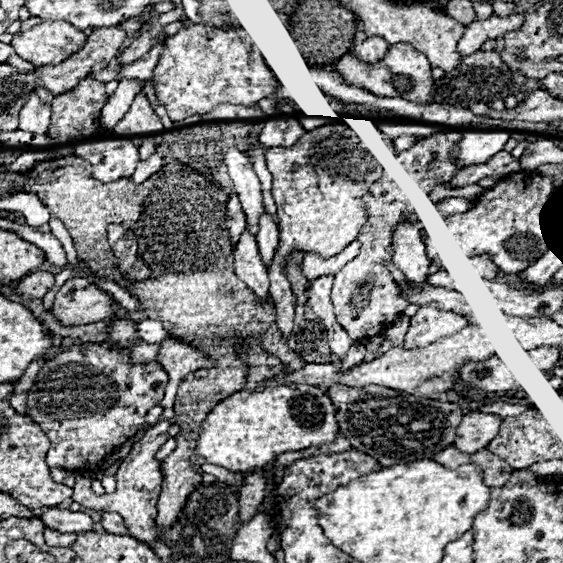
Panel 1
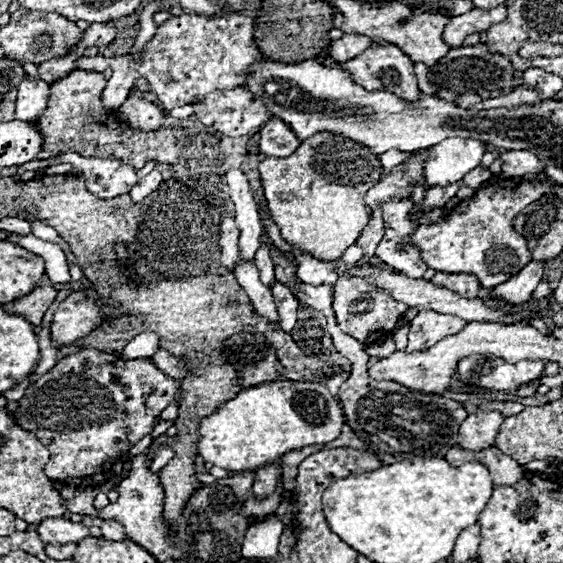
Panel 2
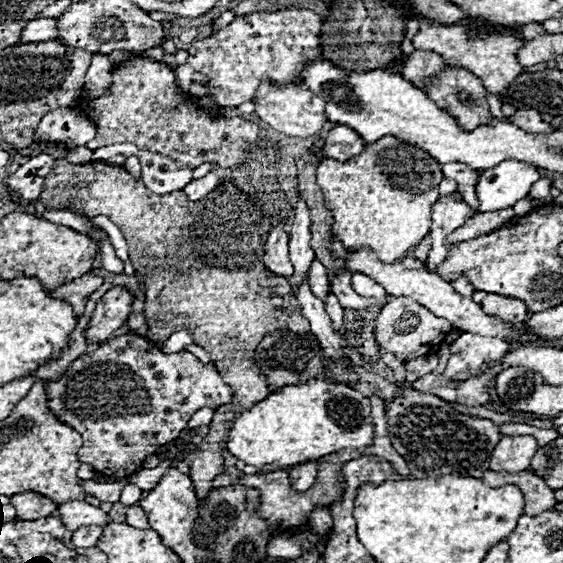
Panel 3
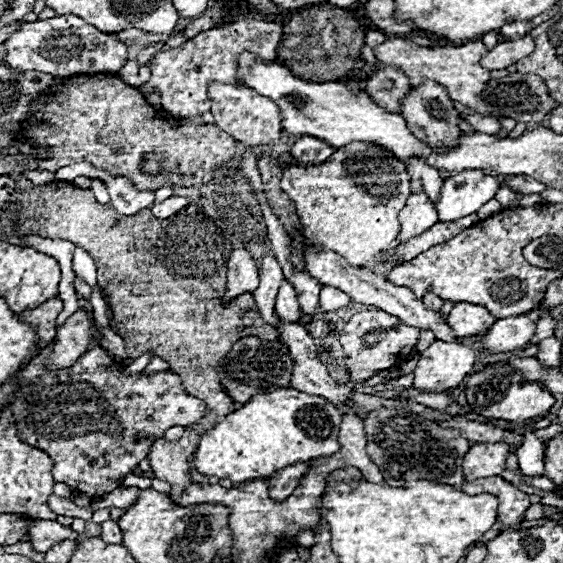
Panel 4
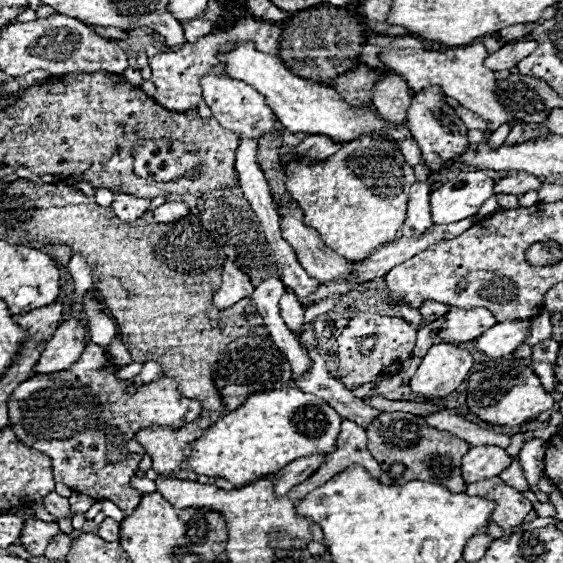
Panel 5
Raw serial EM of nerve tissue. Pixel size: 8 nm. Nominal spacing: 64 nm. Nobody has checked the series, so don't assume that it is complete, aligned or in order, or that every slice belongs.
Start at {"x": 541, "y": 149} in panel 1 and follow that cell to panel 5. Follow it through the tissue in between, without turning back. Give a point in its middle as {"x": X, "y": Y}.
{"x": 519, "y": 184}

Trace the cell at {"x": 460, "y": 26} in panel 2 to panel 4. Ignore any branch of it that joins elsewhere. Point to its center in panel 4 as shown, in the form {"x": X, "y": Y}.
{"x": 507, "y": 54}

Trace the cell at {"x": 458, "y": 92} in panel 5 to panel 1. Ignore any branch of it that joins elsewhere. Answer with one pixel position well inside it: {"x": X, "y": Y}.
{"x": 438, "y": 37}

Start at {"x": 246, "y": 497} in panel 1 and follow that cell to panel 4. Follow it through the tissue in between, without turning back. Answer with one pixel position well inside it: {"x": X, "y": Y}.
{"x": 281, "y": 487}

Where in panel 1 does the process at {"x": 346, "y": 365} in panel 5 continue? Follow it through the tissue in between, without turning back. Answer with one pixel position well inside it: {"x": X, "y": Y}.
{"x": 367, "y": 302}

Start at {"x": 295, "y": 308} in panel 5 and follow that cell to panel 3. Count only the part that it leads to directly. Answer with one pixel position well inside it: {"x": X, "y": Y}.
{"x": 318, "y": 278}

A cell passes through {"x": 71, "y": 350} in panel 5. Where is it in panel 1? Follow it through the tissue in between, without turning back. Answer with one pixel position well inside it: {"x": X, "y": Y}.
{"x": 79, "y": 303}

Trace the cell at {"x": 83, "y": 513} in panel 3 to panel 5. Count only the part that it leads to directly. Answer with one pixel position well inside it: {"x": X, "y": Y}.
{"x": 35, "y": 536}

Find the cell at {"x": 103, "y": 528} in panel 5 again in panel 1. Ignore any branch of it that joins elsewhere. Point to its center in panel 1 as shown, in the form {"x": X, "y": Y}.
{"x": 112, "y": 523}

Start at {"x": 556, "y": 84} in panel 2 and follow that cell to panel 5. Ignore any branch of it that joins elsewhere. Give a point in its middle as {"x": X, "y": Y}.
{"x": 561, "y": 122}

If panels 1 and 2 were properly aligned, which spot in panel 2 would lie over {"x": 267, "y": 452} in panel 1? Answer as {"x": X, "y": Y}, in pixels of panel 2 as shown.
{"x": 276, "y": 452}

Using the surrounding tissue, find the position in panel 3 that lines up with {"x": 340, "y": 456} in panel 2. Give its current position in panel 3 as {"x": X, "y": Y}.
{"x": 375, "y": 466}

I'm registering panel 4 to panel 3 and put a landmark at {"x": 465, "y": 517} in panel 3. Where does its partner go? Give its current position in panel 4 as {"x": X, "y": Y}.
{"x": 441, "y": 523}

